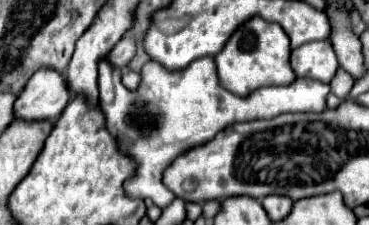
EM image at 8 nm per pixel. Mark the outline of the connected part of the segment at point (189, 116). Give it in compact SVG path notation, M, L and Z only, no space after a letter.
M106 57L100 59L100 107L106 115L108 131L122 141L122 151L138 163L134 179L126 183L126 191L140 199L150 197L158 207L166 207L174 199L170 189L162 185L162 171L172 163L172 159L182 155L182 151L214 139L218 131L232 123L270 119L280 113L320 113L324 111L326 97L330 93L330 85L326 83L316 79L296 79L290 87L266 87L250 93L248 97L238 97L220 87L214 57L196 59L182 71L168 71L156 61L148 61L142 67L142 81L136 93L128 91L120 79L122 71L112 67Z

